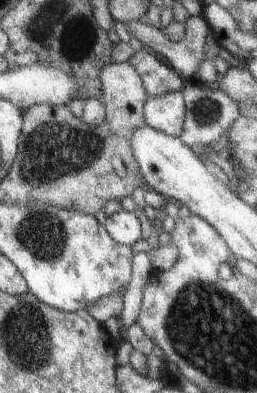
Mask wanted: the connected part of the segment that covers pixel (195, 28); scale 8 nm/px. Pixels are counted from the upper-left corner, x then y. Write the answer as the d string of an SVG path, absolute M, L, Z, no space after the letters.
M190 16L186 21L186 32L180 42L170 42L161 29L143 24L141 20L125 23L130 38L142 42L169 64L186 81L191 81L203 60L206 60L205 37L209 32L203 17Z

